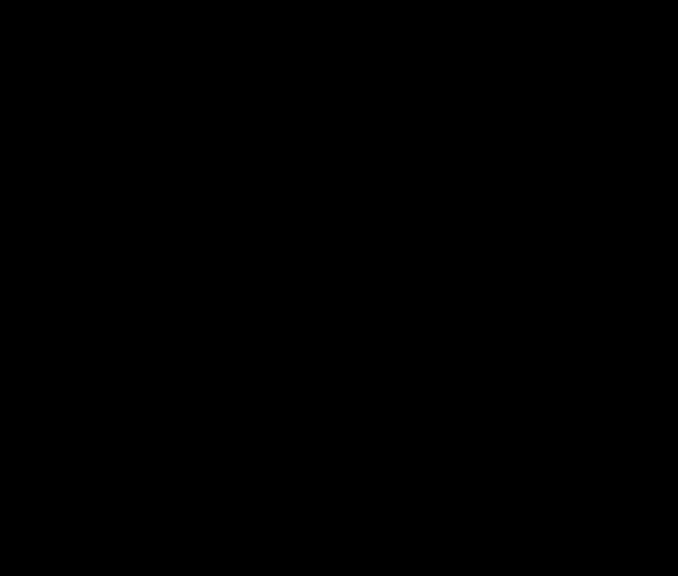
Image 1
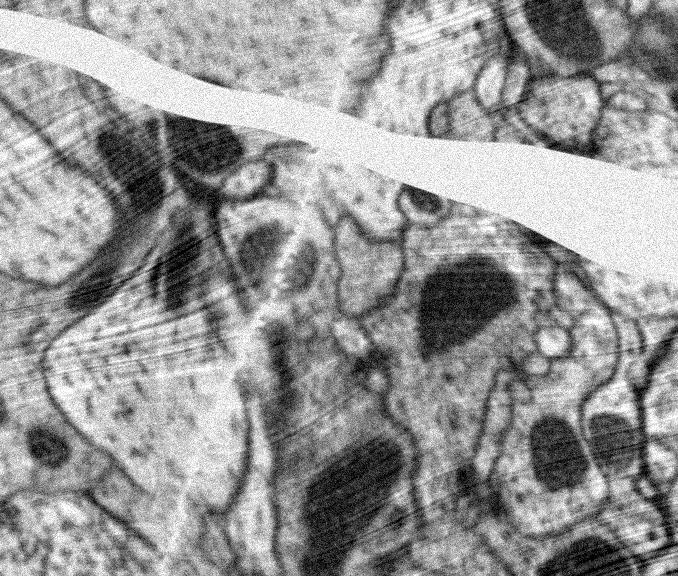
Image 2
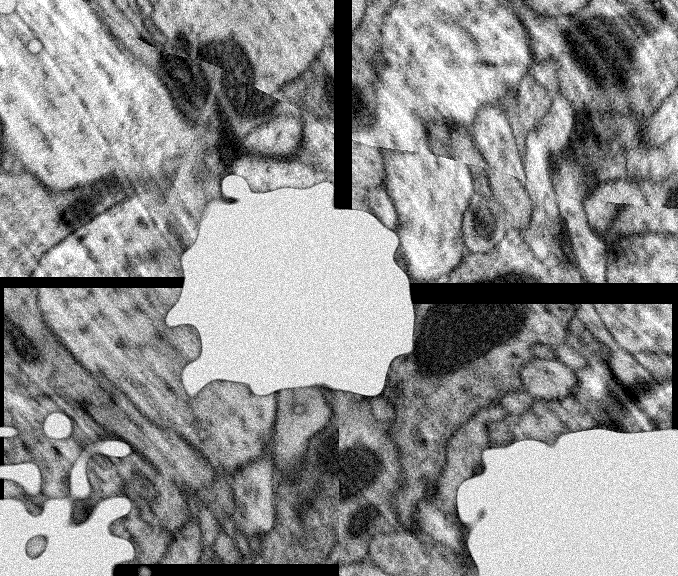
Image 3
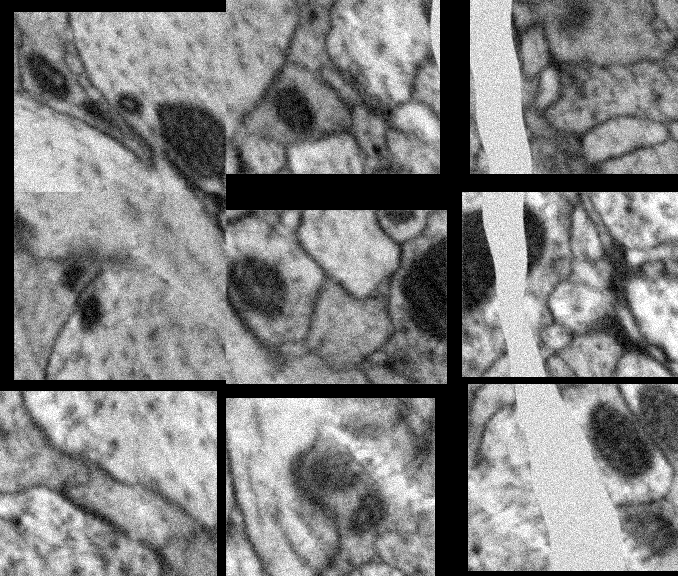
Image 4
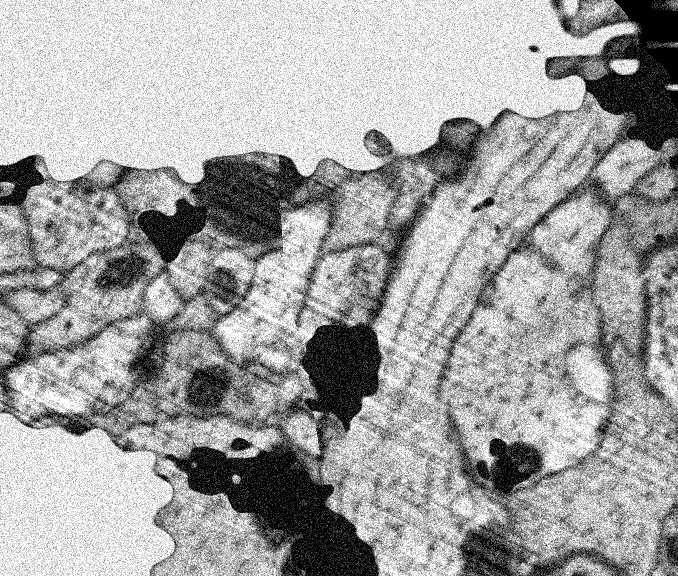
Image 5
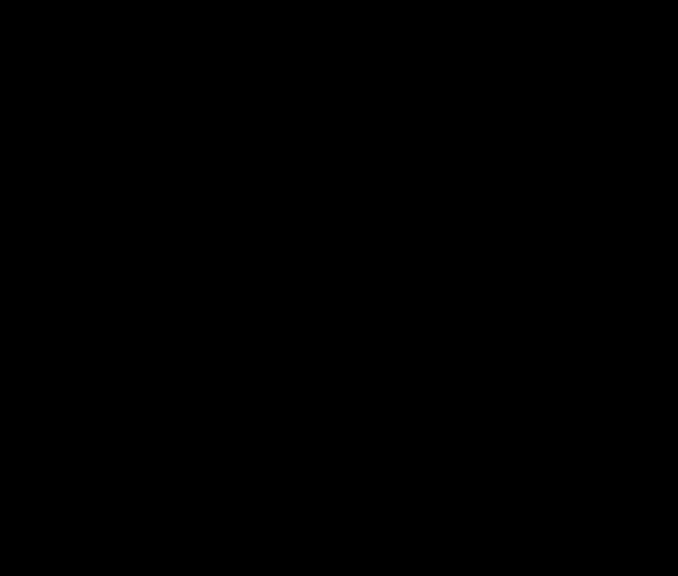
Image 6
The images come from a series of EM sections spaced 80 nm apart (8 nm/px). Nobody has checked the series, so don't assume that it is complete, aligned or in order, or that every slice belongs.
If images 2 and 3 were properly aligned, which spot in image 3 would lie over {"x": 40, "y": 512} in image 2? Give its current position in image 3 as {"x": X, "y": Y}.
{"x": 20, "y": 406}

